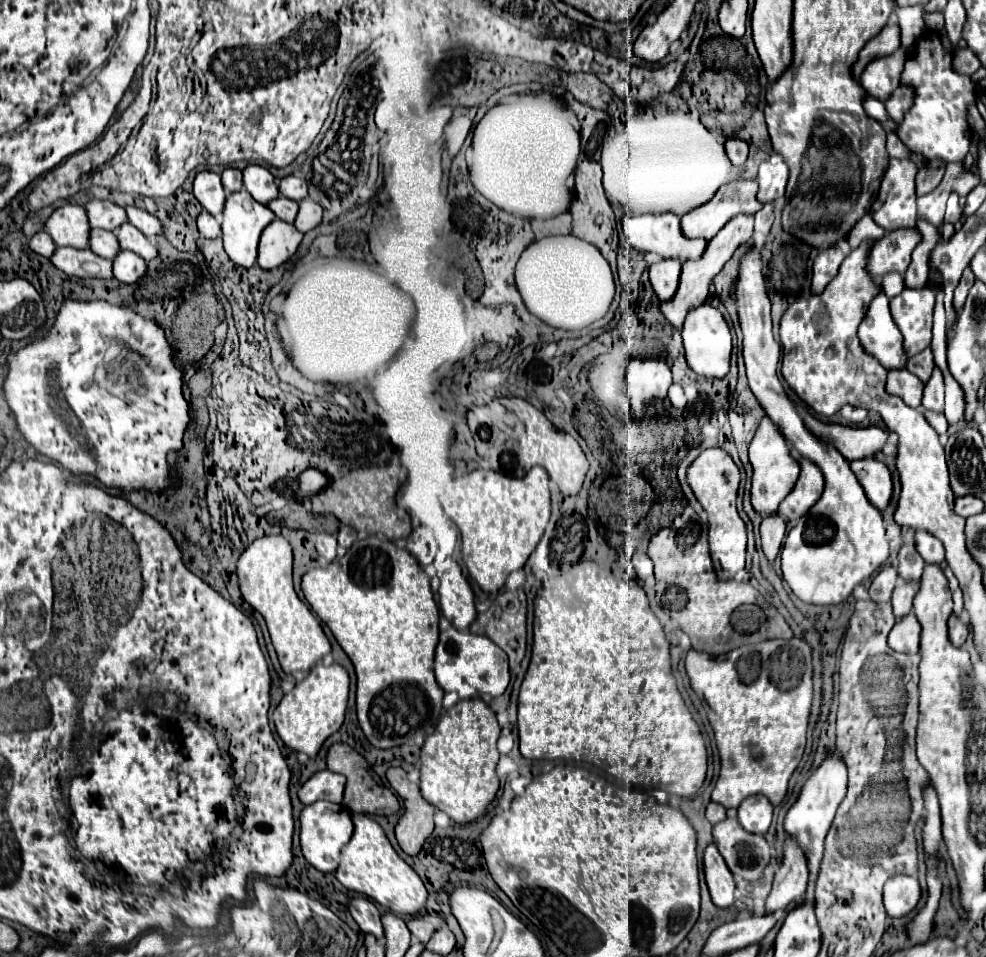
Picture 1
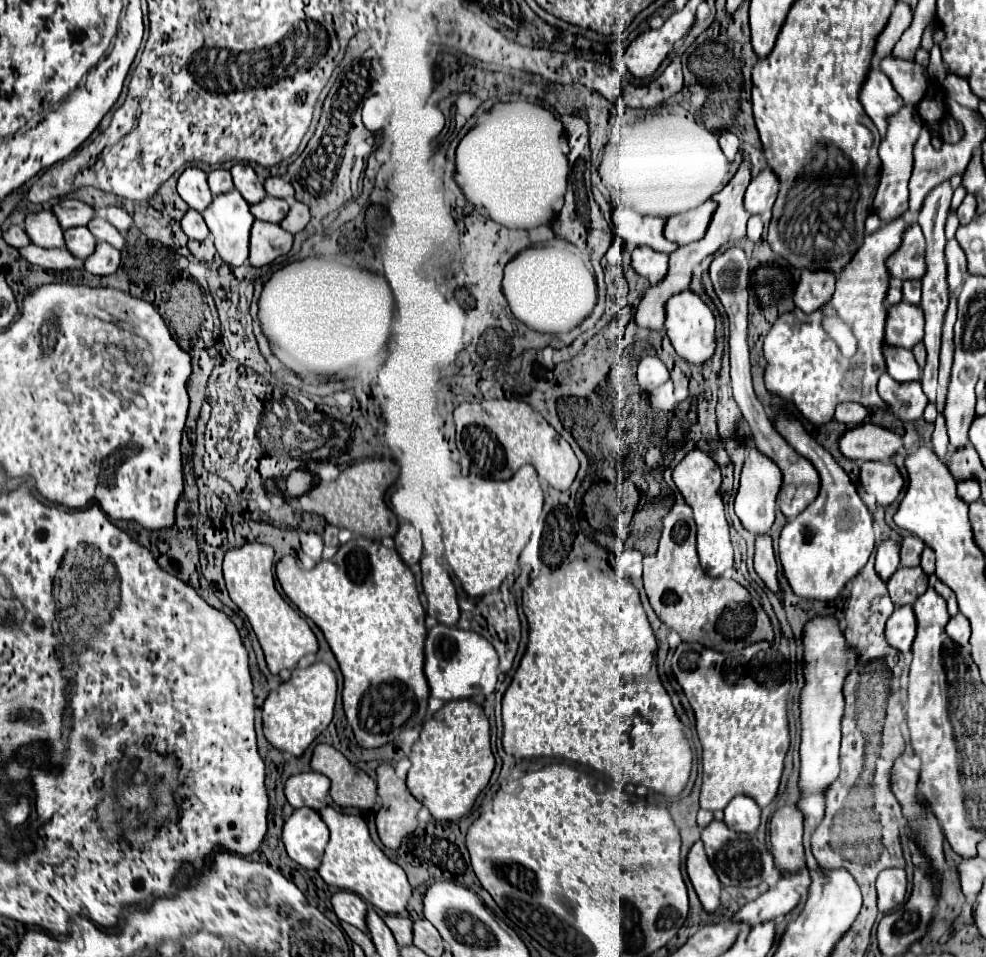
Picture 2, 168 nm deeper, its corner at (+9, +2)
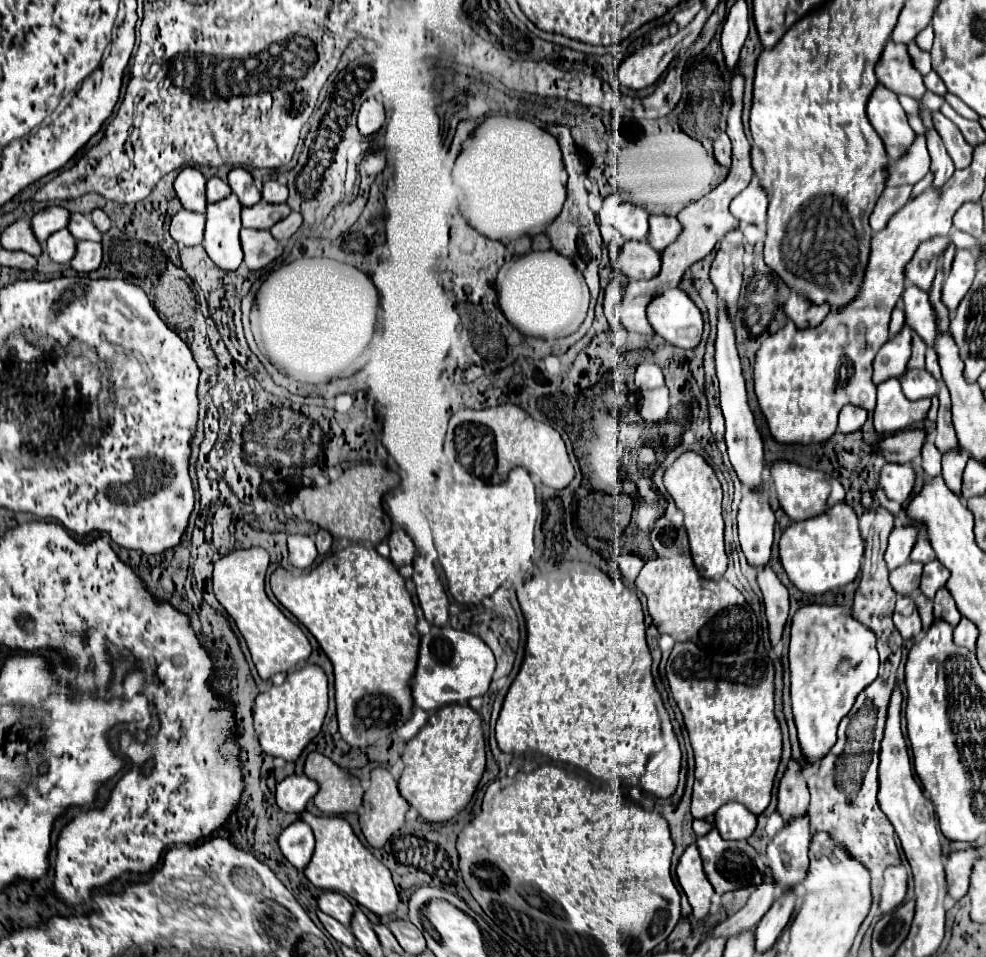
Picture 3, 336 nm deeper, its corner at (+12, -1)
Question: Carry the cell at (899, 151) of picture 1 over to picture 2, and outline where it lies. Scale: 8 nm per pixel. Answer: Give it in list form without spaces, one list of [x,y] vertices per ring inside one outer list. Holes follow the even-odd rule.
[[[879,67],[869,69],[867,79],[861,87],[859,99],[861,99],[867,115],[873,119],[875,127],[879,129],[879,135],[885,137],[885,131],[887,131],[885,117],[891,113],[897,113],[903,107],[903,101],[895,93],[889,77]]]

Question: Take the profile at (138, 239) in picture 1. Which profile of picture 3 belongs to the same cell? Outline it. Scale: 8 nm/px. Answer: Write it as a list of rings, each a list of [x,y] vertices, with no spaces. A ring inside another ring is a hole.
[[[76,212],[70,214],[66,230],[72,232],[72,236],[76,240],[92,240],[92,242],[100,242],[102,240],[102,234],[96,232],[96,226],[92,224],[92,220],[88,220],[86,216],[76,214]]]

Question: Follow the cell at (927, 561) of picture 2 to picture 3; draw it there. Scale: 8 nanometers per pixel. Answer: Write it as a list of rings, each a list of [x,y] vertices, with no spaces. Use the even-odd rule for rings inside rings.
[[[932,560],[930,564],[924,566],[924,574],[922,574],[922,584],[920,584],[920,592],[926,596],[926,598],[934,598],[934,594],[946,586],[950,578],[950,572],[938,562],[938,560]]]

